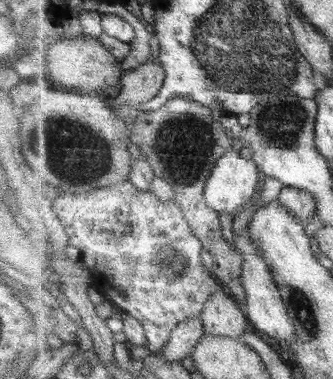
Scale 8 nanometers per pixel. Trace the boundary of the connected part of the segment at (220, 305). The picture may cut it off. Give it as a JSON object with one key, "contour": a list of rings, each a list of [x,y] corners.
{"contour":[[[224,286],[208,299],[200,316],[206,335],[241,338],[251,328],[243,306],[228,294]]]}

